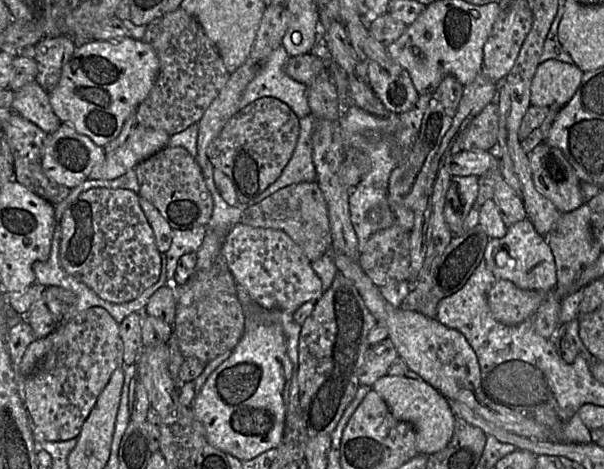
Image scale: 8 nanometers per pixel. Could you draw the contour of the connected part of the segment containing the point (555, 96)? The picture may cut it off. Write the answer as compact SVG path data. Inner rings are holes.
M552 59L540 63L531 83L531 105L563 107L575 94L583 74L584 72L574 64Z

